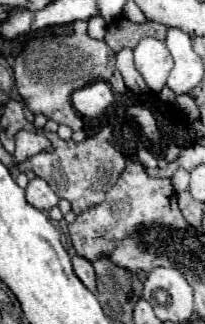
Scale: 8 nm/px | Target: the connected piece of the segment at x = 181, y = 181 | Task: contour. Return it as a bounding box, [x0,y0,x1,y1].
[171,168,189,192]

